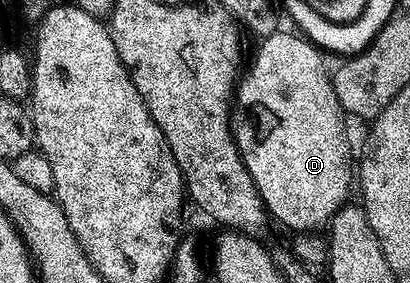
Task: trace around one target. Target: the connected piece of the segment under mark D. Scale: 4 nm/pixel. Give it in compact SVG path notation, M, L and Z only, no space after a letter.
M276 30L273 35L266 37L260 43L263 45L256 50L255 61L252 62L251 69L248 72L246 69L245 75L238 81L237 91L233 96L233 135L243 164L247 168L247 173L253 178L268 213L274 219L276 216L285 227L292 228L292 233L311 234L319 230L322 224L323 227L330 225L332 218L338 214L339 209L348 203L347 195L353 192L353 160L351 164L351 148L347 145L347 132L343 129L345 113L343 107L337 102L332 73L329 68L327 72L326 66L323 65L324 53L302 35L296 34L294 31L291 31L292 33L283 31Z

